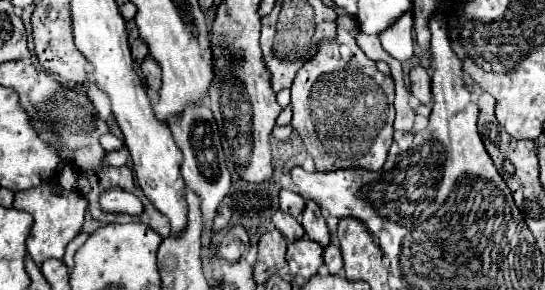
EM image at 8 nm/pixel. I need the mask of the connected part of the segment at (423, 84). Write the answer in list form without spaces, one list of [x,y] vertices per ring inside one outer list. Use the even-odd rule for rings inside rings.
[[[412,67],[410,69],[410,91],[412,95],[422,103],[428,105],[430,103],[430,75],[424,67]]]

